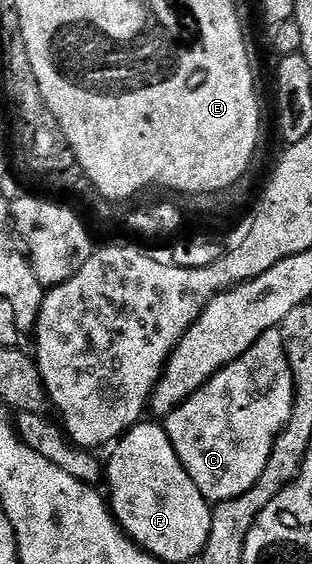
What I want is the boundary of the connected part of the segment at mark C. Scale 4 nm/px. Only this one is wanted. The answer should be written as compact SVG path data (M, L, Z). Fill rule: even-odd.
M280 330L263 333L242 356L218 371L187 401L169 415L164 416L163 426L183 469L199 485L199 493L210 504L226 503L243 497L253 488L267 469L277 443L293 413L294 387L292 371L285 356Z

